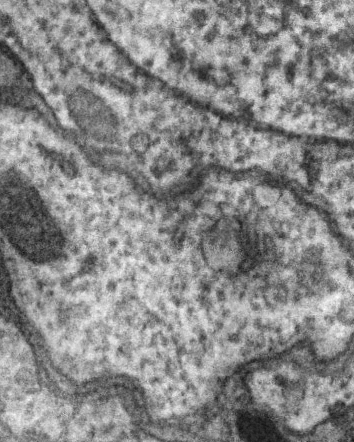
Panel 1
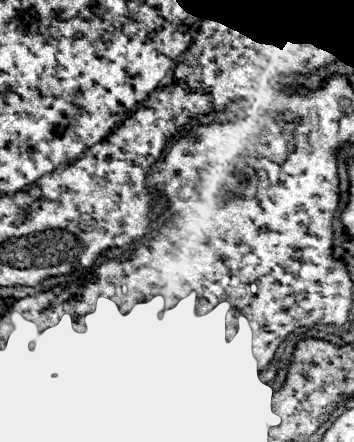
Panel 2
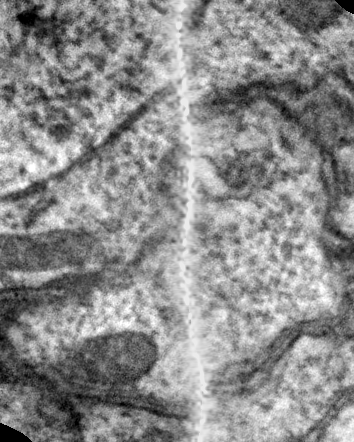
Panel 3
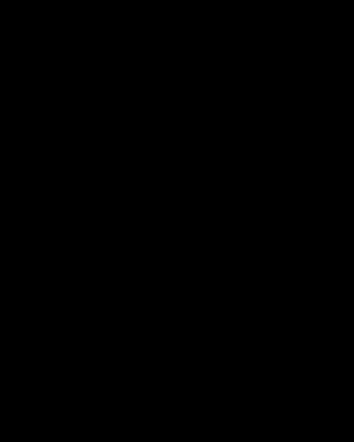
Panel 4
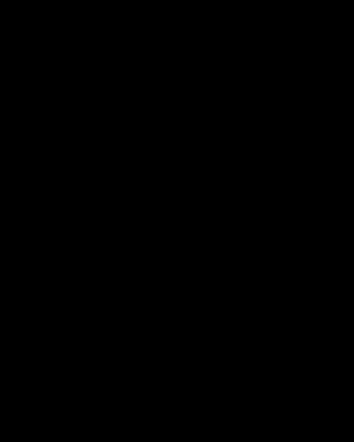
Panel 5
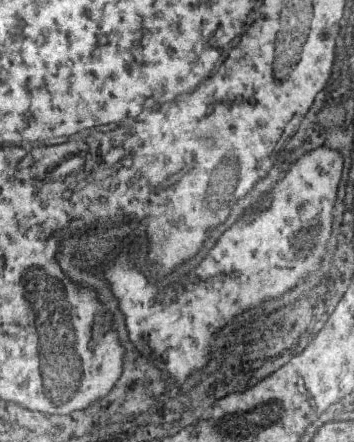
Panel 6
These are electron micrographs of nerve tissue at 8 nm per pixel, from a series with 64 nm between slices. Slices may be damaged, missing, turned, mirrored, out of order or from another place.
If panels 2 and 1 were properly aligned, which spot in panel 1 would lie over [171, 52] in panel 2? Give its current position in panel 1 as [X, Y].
[330, 132]

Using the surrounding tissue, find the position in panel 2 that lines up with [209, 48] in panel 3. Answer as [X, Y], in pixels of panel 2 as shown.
[206, 67]

